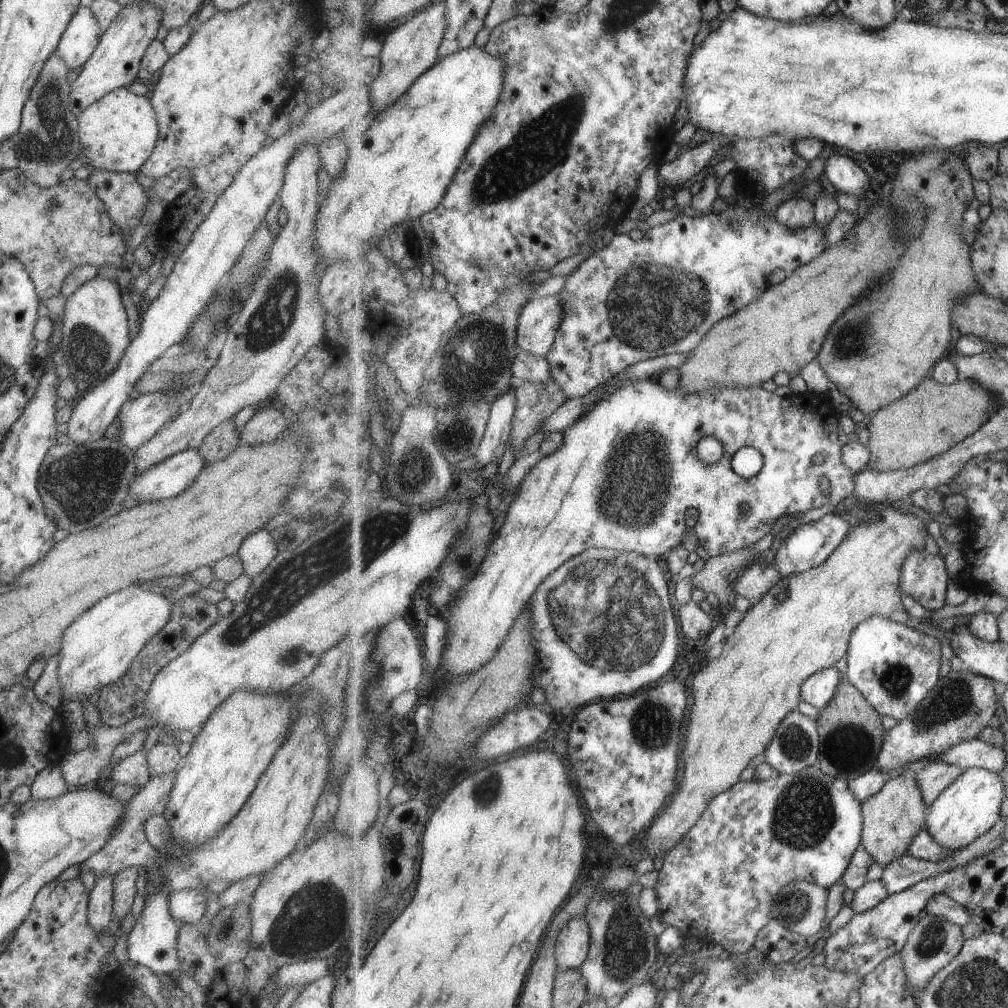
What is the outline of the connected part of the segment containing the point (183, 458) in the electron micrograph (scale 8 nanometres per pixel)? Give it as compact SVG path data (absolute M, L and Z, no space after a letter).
M188 448L133 476L128 492L139 503L170 499L189 488L203 467L198 449Z

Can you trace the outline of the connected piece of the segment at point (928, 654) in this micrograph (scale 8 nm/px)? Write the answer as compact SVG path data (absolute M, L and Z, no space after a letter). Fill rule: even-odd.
M875 615L864 620L851 637L845 679L851 681L866 699L879 711L881 716L891 716L897 721L913 715L919 705L934 690L941 678L941 640L919 629Z

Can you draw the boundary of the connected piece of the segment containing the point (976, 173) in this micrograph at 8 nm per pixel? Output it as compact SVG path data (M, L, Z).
M979 144L968 150L965 157L975 181L993 181L1000 165L1000 151L989 145Z

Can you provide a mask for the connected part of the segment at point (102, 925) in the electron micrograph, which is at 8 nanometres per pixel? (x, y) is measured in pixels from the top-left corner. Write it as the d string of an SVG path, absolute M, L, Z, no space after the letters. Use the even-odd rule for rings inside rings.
M111 875L97 877L88 893L86 919L94 933L100 933L109 928L109 922L111 922L112 878Z

